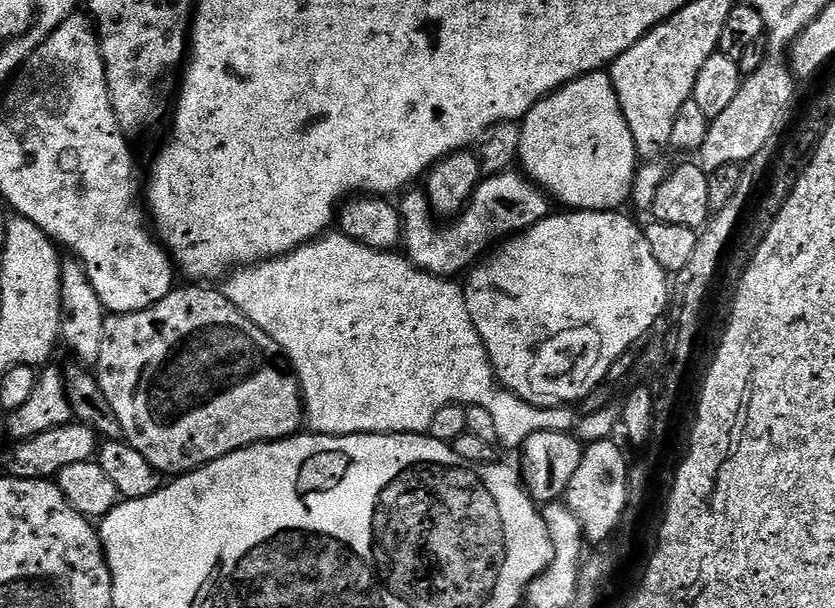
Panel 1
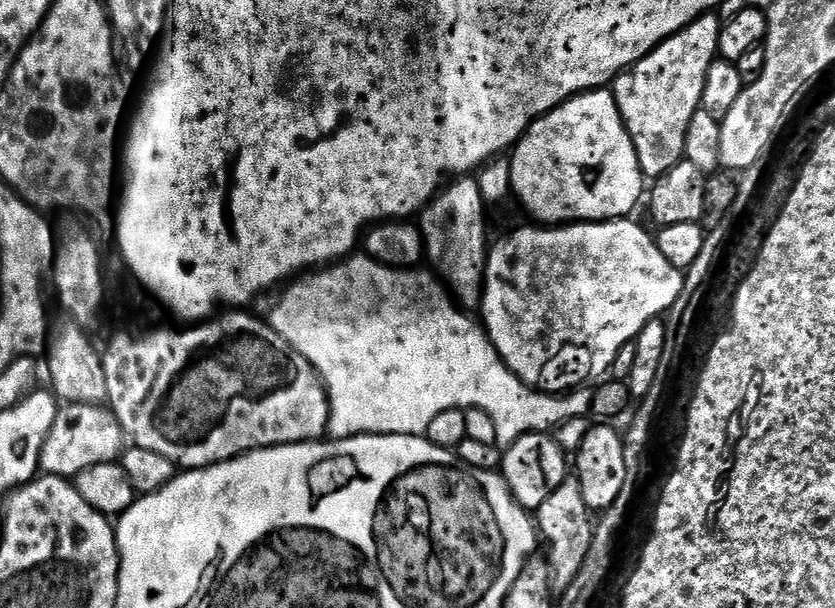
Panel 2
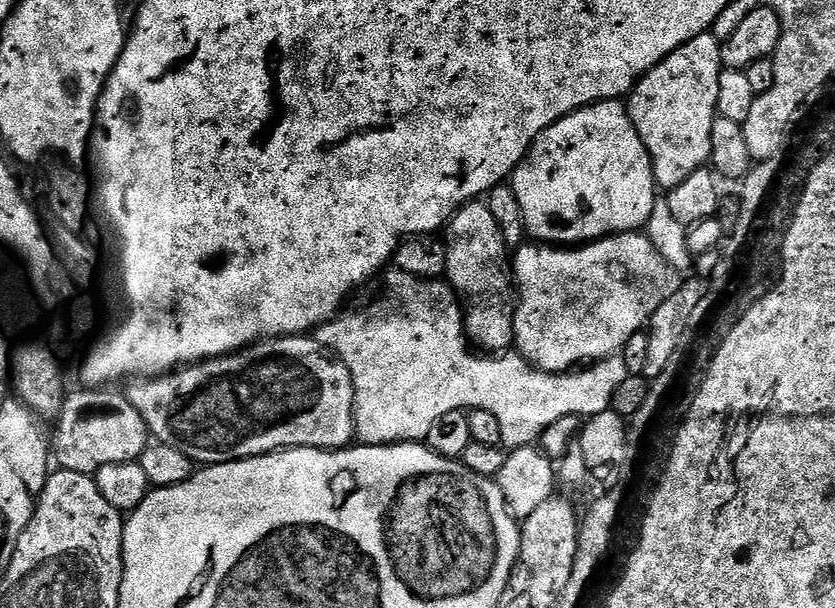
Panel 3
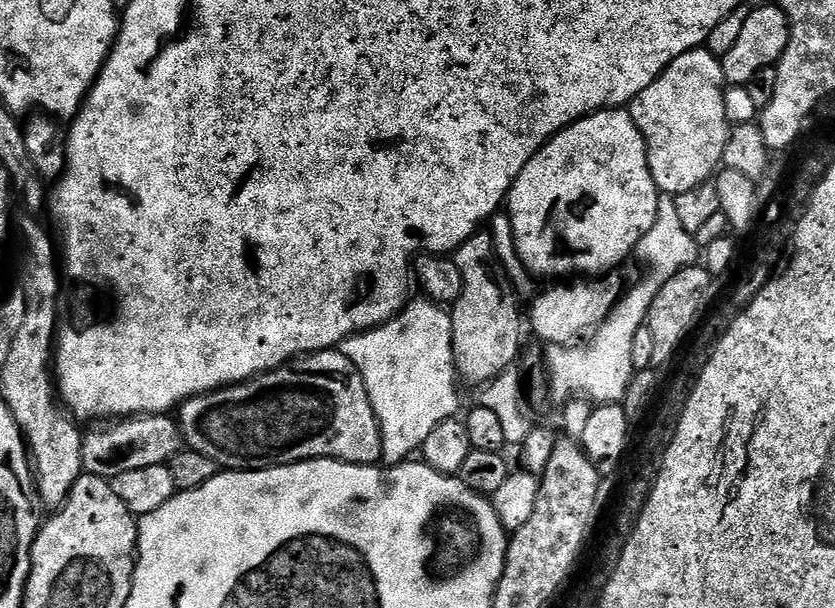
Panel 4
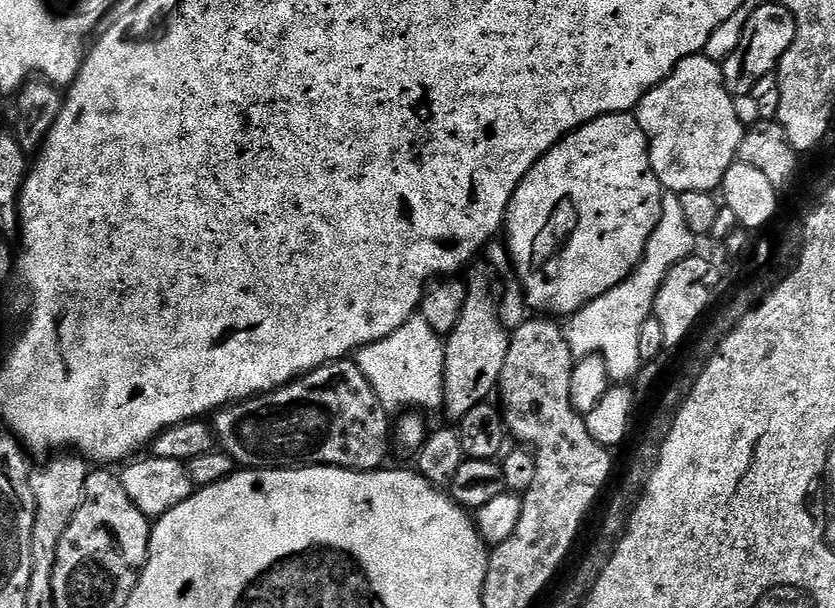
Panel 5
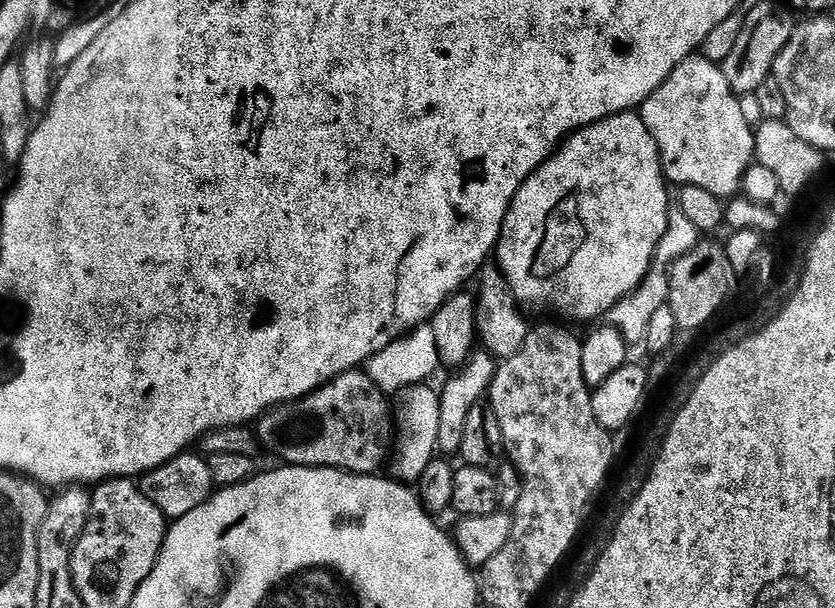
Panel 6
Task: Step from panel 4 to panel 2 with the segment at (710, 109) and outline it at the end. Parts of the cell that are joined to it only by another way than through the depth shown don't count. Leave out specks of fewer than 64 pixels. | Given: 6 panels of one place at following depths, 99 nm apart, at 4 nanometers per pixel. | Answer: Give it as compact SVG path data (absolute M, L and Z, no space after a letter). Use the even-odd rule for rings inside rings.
M719 15L700 16L694 22L690 22L690 26L678 30L678 34L662 41L650 54L646 54L646 58L639 60L627 72L621 72L611 85L612 93L618 102L618 110L624 119L624 125L628 127L630 138L639 152L639 162L643 166L645 177L664 176L675 164L685 159L684 147L690 130L690 122L694 114L701 111L702 94L706 90L706 74L710 66L718 59L721 23Z

